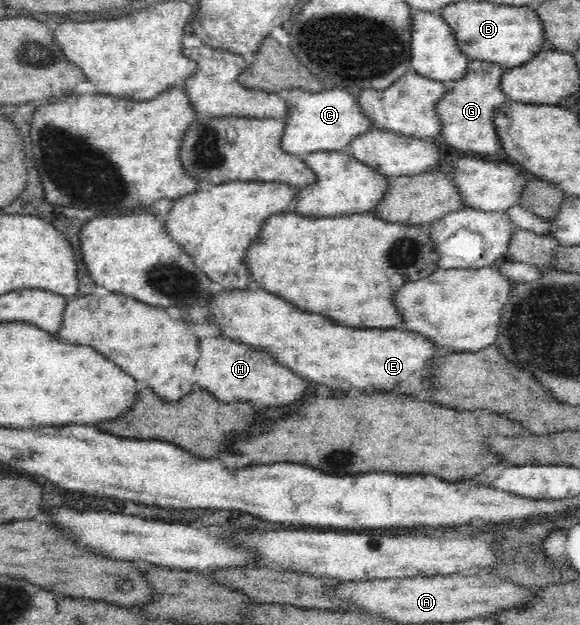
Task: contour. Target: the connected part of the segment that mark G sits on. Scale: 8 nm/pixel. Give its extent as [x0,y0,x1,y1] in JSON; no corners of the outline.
[435,60,507,155]

